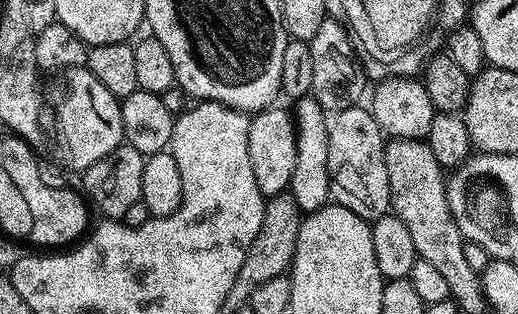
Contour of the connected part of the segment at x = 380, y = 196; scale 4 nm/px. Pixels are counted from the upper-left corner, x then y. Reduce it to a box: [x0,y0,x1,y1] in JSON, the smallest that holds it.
[328,105,391,221]

